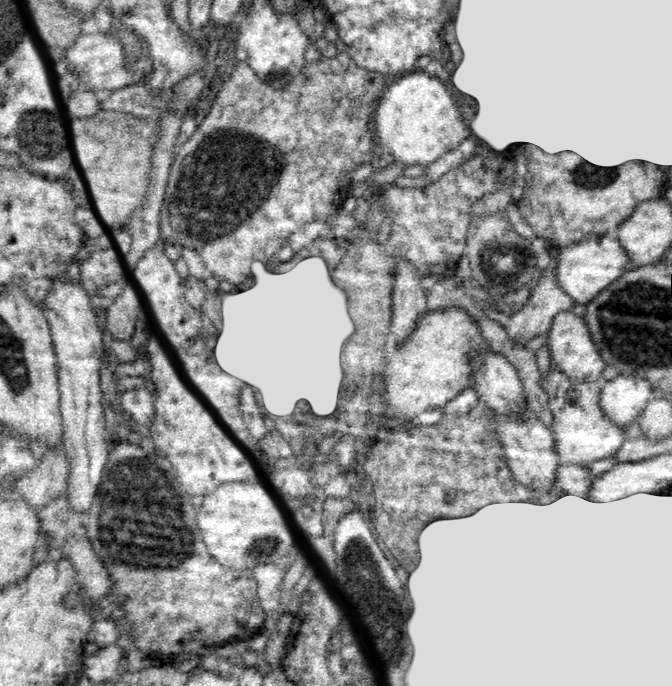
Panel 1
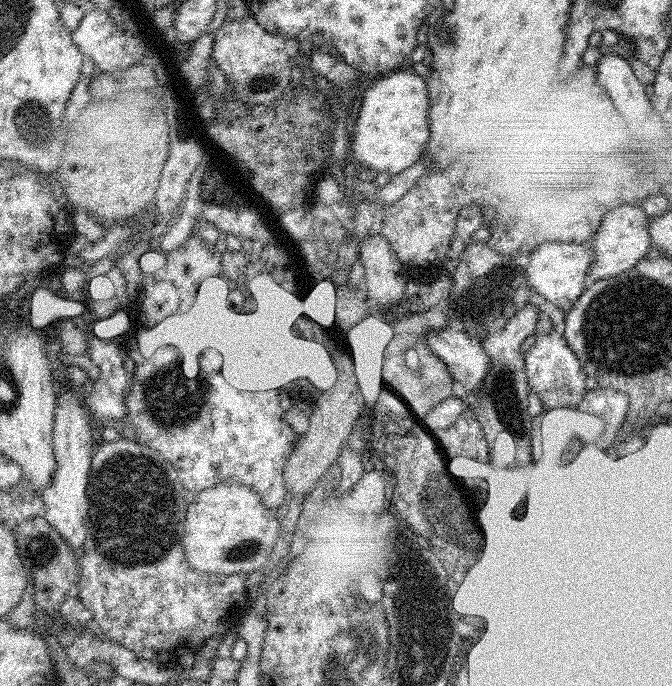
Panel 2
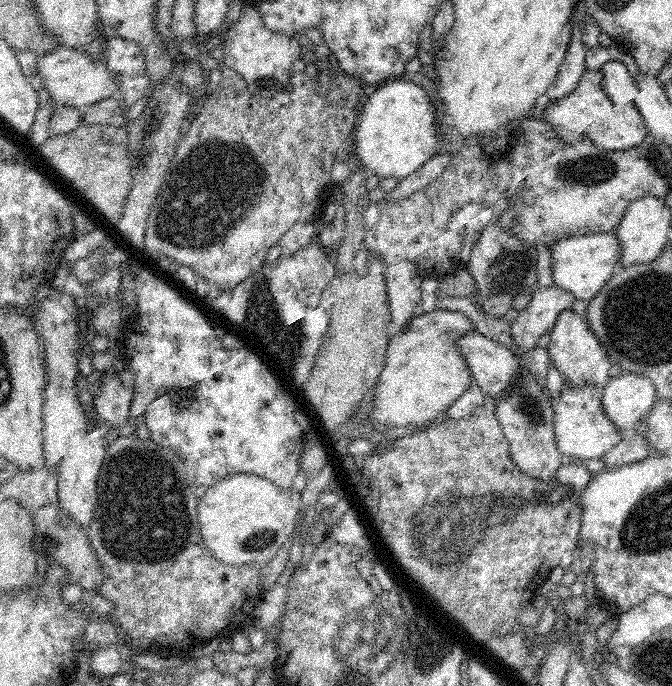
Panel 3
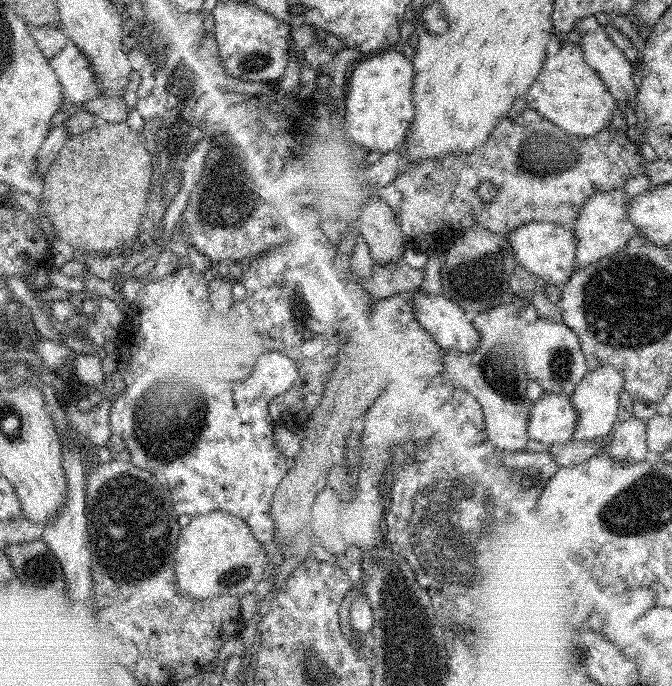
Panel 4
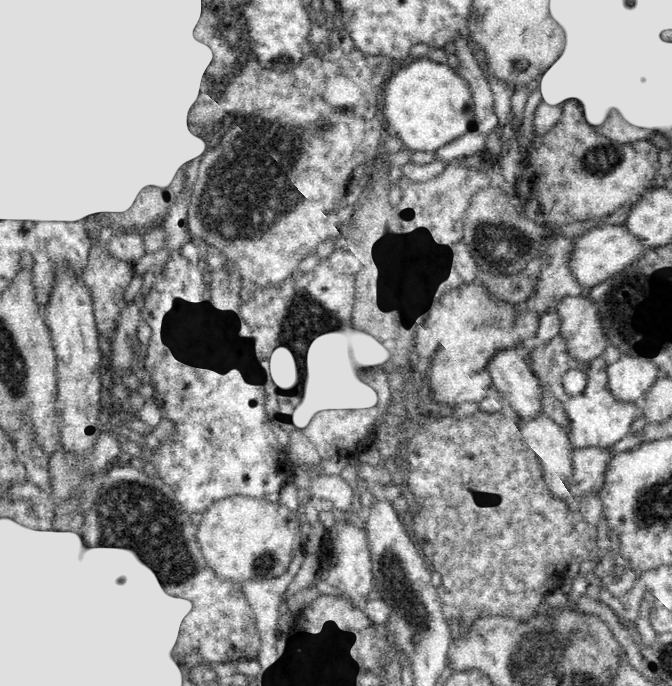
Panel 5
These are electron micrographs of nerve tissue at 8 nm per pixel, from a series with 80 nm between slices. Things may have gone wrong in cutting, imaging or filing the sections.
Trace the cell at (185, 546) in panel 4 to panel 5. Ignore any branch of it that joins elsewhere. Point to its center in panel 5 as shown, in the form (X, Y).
(243, 539)

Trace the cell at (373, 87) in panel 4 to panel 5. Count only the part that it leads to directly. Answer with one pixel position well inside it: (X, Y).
(427, 104)

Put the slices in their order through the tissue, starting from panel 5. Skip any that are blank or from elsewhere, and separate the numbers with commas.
5, 1, 3, 2, 4

